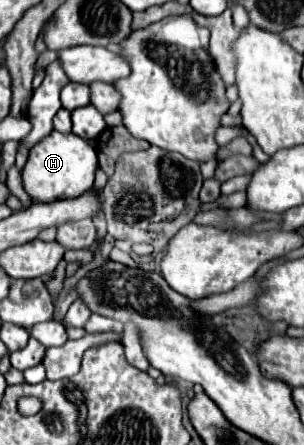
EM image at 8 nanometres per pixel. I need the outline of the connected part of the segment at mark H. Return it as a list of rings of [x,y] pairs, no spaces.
[[[54,130],[52,134],[42,138],[36,146],[30,148],[28,162],[22,170],[22,182],[24,190],[30,194],[32,200],[54,202],[62,198],[78,198],[92,188],[96,168],[98,168],[98,156],[88,140],[78,138],[72,132],[62,134]]]

